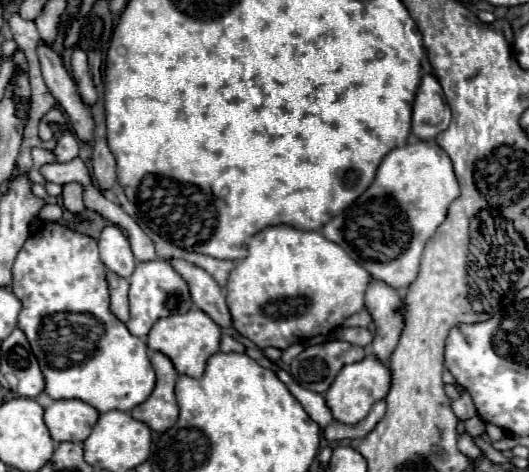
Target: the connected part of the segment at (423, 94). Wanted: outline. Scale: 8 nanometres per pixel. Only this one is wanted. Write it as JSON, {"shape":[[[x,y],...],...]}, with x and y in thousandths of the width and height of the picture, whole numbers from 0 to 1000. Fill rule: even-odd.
{"shape":[[[802,161],[783,208],[779,284],[790,297],[820,297],[851,263],[851,229],[820,161]]]}

